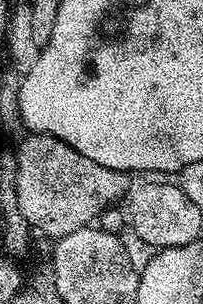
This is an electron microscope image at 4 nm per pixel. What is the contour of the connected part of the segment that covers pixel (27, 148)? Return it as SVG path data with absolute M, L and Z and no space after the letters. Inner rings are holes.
M33 132L24 135L24 140L17 144L17 206L27 222L27 227L43 236L52 236L52 241L59 241L63 236L81 230L87 225L94 225L107 209L114 209L118 200L132 191L132 177L121 170L113 170L109 166L101 166L93 162L93 158L85 158L73 146L61 142L61 138L47 136L44 132Z

